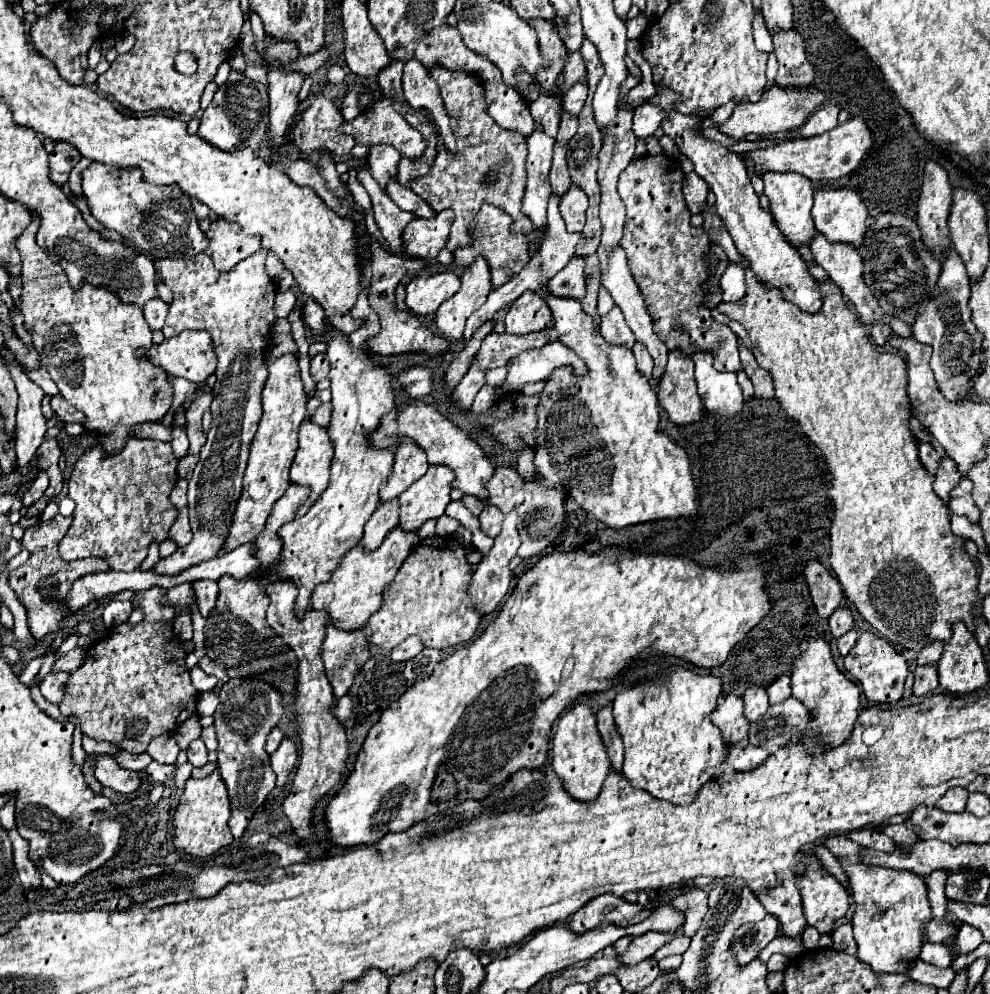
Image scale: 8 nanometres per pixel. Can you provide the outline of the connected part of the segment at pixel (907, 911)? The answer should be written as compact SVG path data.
M842 834L828 836L824 846L840 860L850 876L852 900L856 904L856 914L852 918L854 938L858 942L856 958L866 962L876 974L908 974L910 966L920 958L922 946L928 942L926 926L932 920L924 878L916 878L916 874L908 874L908 870L890 870L856 862L860 846Z

